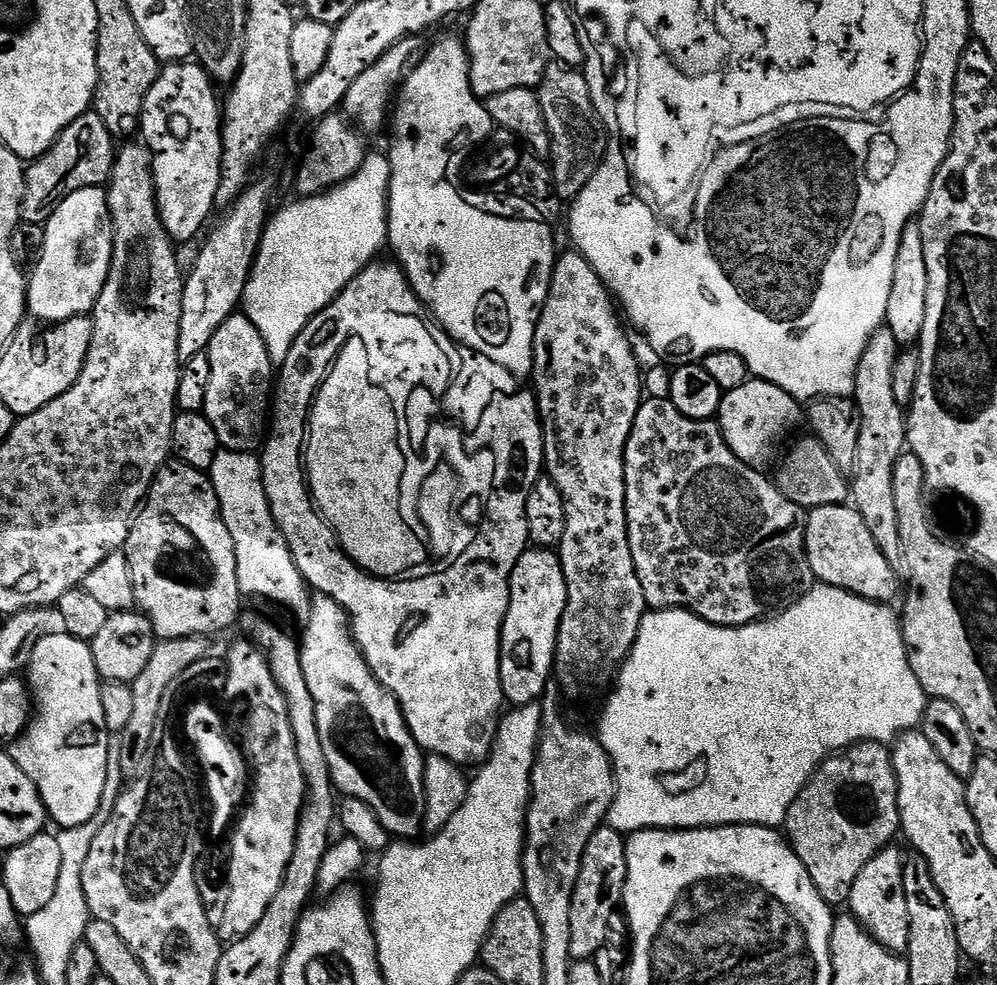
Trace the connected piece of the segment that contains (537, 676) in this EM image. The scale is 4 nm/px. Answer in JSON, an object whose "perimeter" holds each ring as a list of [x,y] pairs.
{"perimeter":[[[532,546],[525,550],[510,574],[510,602],[500,631],[500,685],[509,705],[537,703],[549,691],[567,597],[559,555],[551,548]]]}

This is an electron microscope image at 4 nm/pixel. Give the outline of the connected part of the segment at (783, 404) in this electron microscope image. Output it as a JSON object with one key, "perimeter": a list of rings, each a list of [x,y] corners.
{"perimeter":[[[749,378],[738,390],[725,392],[718,413],[718,423],[730,450],[757,470],[763,469],[771,456],[781,455],[780,443],[799,426],[800,420],[802,424],[801,401],[786,394],[786,390],[755,378]]]}

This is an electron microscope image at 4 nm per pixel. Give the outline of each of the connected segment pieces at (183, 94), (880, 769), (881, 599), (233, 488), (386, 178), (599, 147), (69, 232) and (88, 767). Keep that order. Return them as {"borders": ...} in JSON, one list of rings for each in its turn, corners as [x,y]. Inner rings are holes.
{"borders":[[[[199,63],[164,64],[150,94],[146,94],[144,110],[140,113],[138,128],[144,131],[143,143],[152,153],[152,177],[156,183],[158,214],[173,242],[197,239],[201,235],[199,232],[205,231],[204,223],[212,208],[217,207],[216,195],[220,185],[220,163],[224,157],[224,138],[222,104],[219,99],[216,101],[215,90],[217,91],[212,77]]],[[[865,740],[829,756],[807,786],[797,791],[782,828],[824,901],[833,906],[847,905],[854,878],[901,831],[891,751],[875,740]]],[[[848,504],[818,506],[808,512],[804,549],[813,577],[821,584],[829,584],[872,600],[875,604],[888,604],[896,596],[897,569],[882,554],[878,542],[866,530],[862,514]]],[[[221,449],[209,468],[209,476],[214,486],[214,494],[218,494],[220,513],[226,522],[226,530],[230,530],[230,538],[234,538],[234,558],[238,570],[238,586],[245,597],[257,596],[260,600],[269,600],[277,604],[284,612],[289,612],[299,622],[307,621],[312,609],[312,597],[308,583],[302,578],[294,558],[290,554],[290,546],[276,525],[274,514],[270,510],[270,502],[264,489],[263,463],[250,452],[230,451]]],[[[365,155],[362,166],[352,175],[349,180],[342,182],[336,188],[329,188],[326,192],[321,192],[319,196],[305,196],[296,198],[293,204],[288,204],[280,213],[273,215],[268,221],[267,228],[264,229],[264,237],[260,239],[260,249],[256,251],[256,258],[252,266],[252,275],[248,277],[248,285],[244,291],[242,301],[243,315],[258,326],[258,334],[262,334],[262,342],[266,342],[266,350],[270,354],[273,365],[279,366],[286,362],[286,354],[290,354],[290,346],[306,330],[308,323],[323,310],[334,297],[340,295],[341,290],[355,278],[367,264],[373,263],[381,255],[380,247],[383,249],[388,243],[388,187],[390,186],[390,162],[387,155],[372,156]]],[[[549,62],[535,93],[540,99],[542,118],[550,136],[550,175],[561,201],[571,202],[582,194],[582,190],[586,190],[590,178],[594,178],[600,169],[605,149],[596,108],[590,98],[590,86],[581,69]]],[[[103,187],[83,188],[70,194],[56,207],[47,224],[43,225],[43,230],[44,245],[40,251],[40,258],[27,277],[28,312],[44,320],[40,322],[47,322],[52,326],[75,316],[88,316],[102,294],[102,286],[106,286],[106,278],[110,274],[112,265],[112,251],[116,235],[112,229],[107,191]]],[[[63,630],[53,631],[34,646],[34,654],[26,669],[26,683],[34,701],[32,719],[28,729],[10,746],[14,762],[34,782],[38,794],[48,811],[48,819],[57,829],[82,826],[94,818],[102,802],[102,786],[106,786],[106,766],[110,751],[110,733],[102,714],[100,676],[96,673],[89,641],[69,636]]]]}

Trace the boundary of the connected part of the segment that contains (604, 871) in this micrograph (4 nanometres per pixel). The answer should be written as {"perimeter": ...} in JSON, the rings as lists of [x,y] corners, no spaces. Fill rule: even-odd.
{"perimeter":[[[602,826],[593,834],[590,842],[586,842],[570,906],[570,954],[573,961],[592,960],[606,942],[610,922],[617,915],[624,899],[624,887],[628,877],[627,849],[625,837],[607,826]]]}

